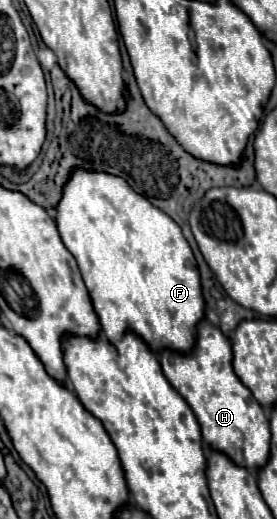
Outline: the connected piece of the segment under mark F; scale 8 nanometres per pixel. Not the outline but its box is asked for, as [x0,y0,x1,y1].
[55,166,203,352]

